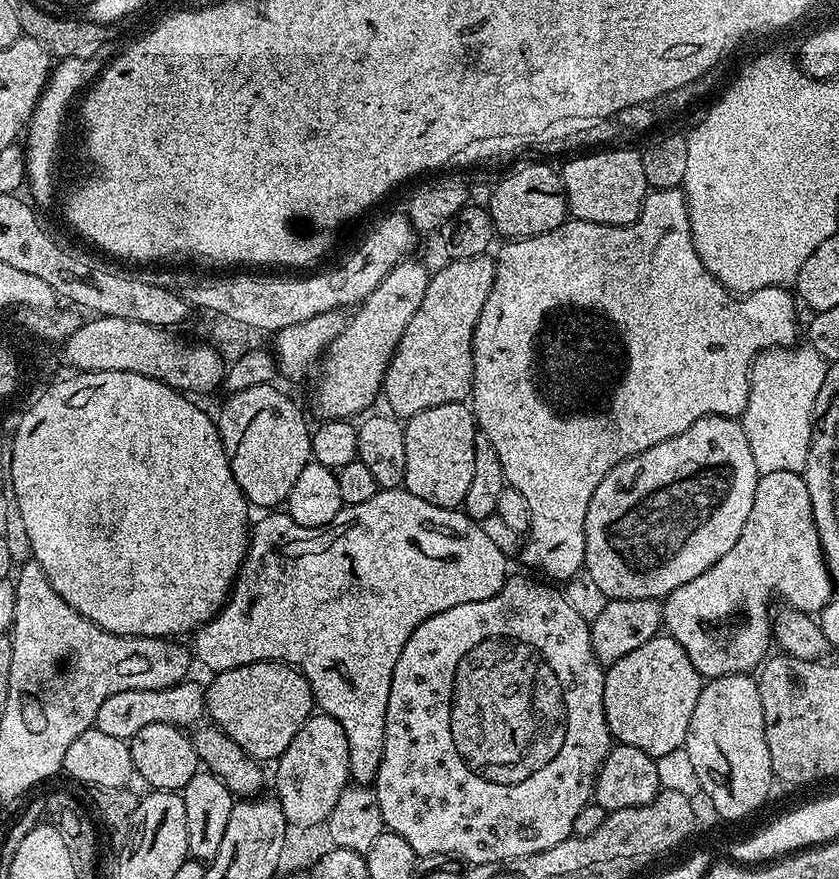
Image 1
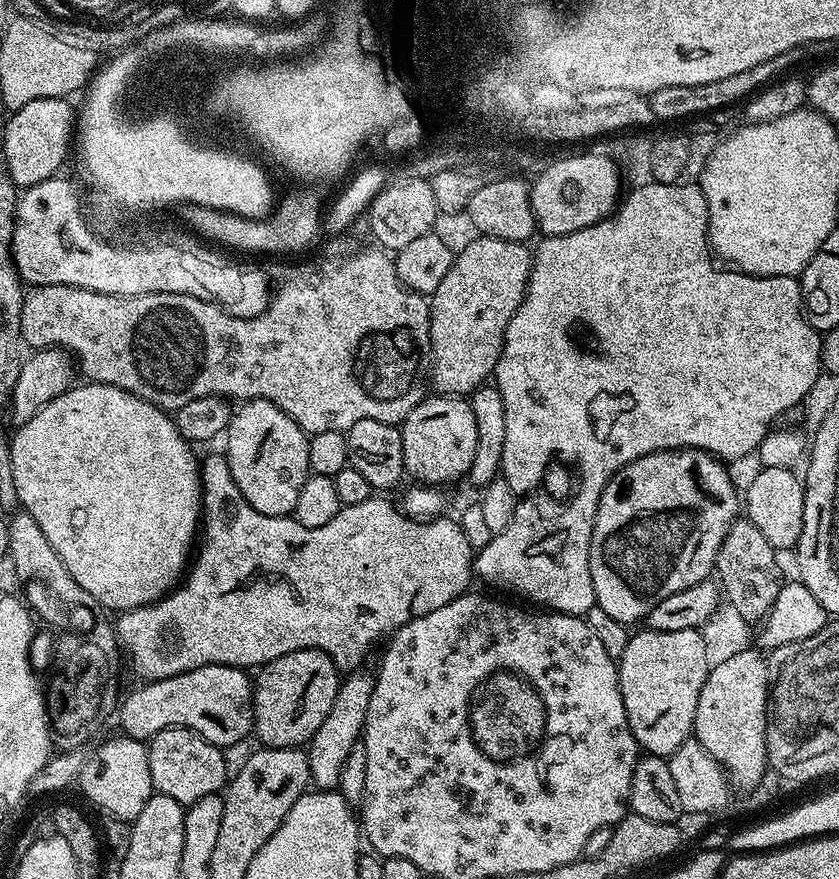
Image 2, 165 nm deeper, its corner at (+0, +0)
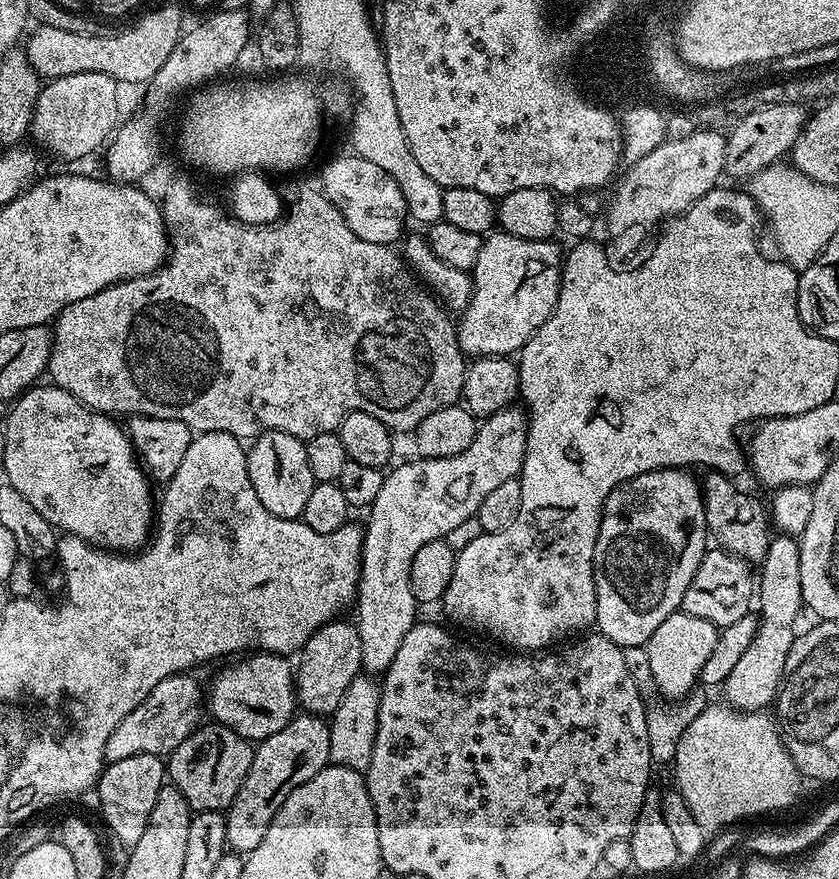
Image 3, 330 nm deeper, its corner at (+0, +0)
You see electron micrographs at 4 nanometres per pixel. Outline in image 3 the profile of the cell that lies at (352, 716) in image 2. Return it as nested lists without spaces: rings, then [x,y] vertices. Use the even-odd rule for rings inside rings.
[[[520,406],[503,408],[487,417],[477,427],[476,437],[462,454],[450,458],[415,458],[400,464],[385,475],[382,491],[370,505],[368,528],[363,529],[364,548],[360,551],[360,585],[356,588],[354,623],[358,630],[358,642],[362,642],[361,669],[368,674],[387,672],[390,662],[394,662],[394,654],[398,654],[398,646],[402,646],[402,638],[410,634],[410,630],[418,622],[416,607],[416,589],[414,587],[413,568],[418,550],[426,546],[426,542],[444,540],[466,518],[475,516],[482,506],[482,498],[491,494],[501,482],[515,480],[520,475],[520,467],[526,454],[526,438],[528,437],[528,418],[525,409]]]

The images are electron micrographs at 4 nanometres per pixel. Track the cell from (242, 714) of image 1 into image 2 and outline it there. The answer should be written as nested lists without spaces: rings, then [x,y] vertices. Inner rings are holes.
[[[303,648],[290,654],[282,654],[282,658],[274,658],[263,665],[255,673],[252,685],[252,709],[254,710],[254,736],[265,748],[299,748],[307,745],[309,740],[318,734],[318,726],[326,722],[326,714],[334,706],[334,698],[338,698],[338,690],[342,679],[341,669],[320,648]]]

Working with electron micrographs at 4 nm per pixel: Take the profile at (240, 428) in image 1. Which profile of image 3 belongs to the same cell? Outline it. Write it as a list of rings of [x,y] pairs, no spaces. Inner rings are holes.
[[[263,432],[251,441],[247,454],[250,486],[254,486],[258,502],[262,502],[262,506],[266,506],[266,510],[278,518],[301,519],[310,490],[317,484],[310,470],[310,458],[306,458],[305,441],[285,432]]]

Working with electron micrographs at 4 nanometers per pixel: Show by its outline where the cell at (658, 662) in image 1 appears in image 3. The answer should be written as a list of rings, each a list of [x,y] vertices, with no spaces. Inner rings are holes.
[[[677,610],[654,630],[647,642],[648,661],[653,685],[661,697],[668,702],[676,702],[689,695],[697,687],[702,666],[718,642],[719,631],[715,624],[706,622],[706,618],[694,618],[683,610]]]

